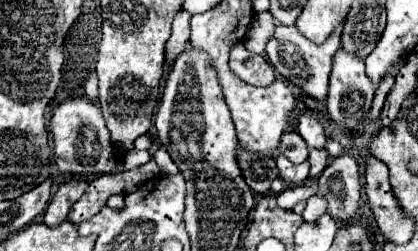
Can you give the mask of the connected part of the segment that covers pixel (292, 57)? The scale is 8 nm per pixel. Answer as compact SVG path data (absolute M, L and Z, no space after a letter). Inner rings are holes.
M276 22L274 36L266 44L266 58L276 68L276 72L282 74L288 82L296 84L298 88L308 92L312 98L324 102L326 100L326 92L328 92L328 76L330 76L330 70L332 70L332 56L342 46L340 44L342 26L344 26L344 22L340 22L340 26L328 36L328 40L324 44L316 46L316 44L308 42L308 38L304 38L298 32L298 28L282 26L280 22Z

